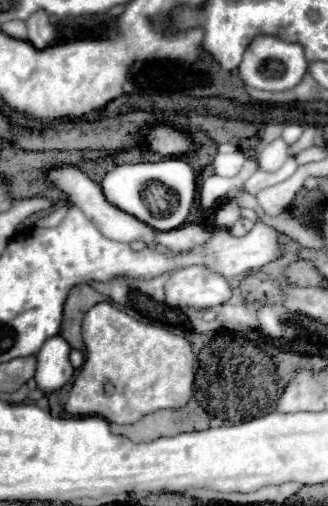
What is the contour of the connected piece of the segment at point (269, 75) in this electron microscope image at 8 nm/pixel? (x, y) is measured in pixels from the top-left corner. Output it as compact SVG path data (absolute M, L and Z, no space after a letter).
M264 34L252 40L252 44L246 48L244 58L238 66L246 86L252 86L258 90L272 90L272 92L294 88L306 74L306 68L308 68L308 62L304 58L304 48L300 44L284 42L276 36L264 36Z

